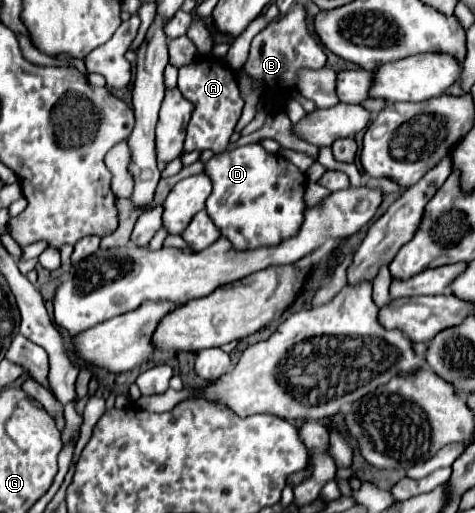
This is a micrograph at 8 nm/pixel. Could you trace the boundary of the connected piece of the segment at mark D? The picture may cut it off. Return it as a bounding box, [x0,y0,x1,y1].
[206,143,306,249]

